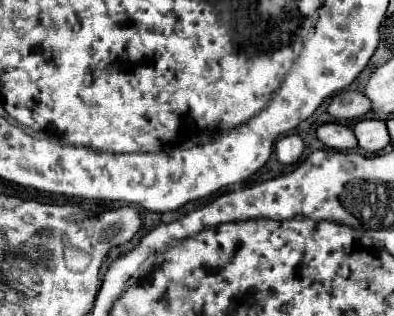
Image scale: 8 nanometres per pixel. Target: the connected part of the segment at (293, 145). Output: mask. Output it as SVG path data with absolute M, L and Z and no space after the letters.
M298 134L284 136L276 142L276 158L280 164L296 164L302 156L302 150L304 150L304 142Z

